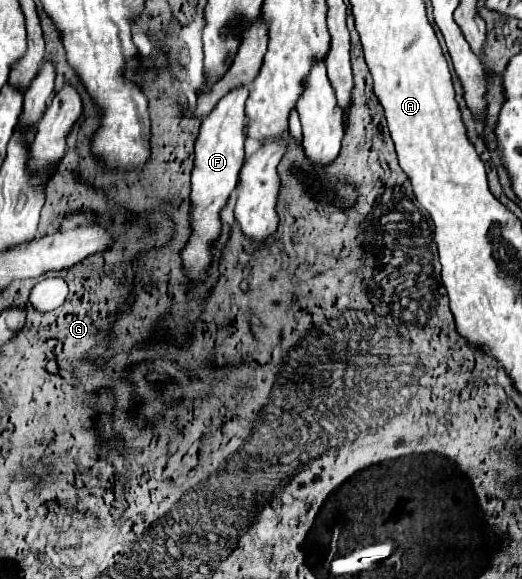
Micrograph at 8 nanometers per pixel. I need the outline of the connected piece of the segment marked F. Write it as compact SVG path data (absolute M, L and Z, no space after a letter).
M246 86L232 88L220 102L202 118L196 138L196 158L192 170L192 228L194 234L182 252L184 270L190 278L202 278L210 264L212 244L220 236L220 210L228 202L230 192L238 184L238 172L244 162L244 104L248 98Z

